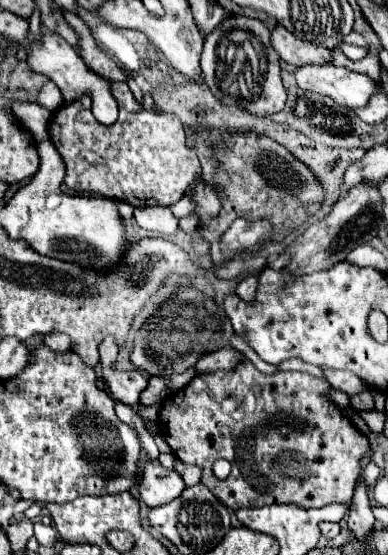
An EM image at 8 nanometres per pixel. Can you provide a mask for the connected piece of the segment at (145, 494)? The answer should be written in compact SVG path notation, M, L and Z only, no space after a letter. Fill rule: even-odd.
M146 462L142 472L142 482L138 484L140 498L150 506L164 506L164 502L172 502L172 498L180 498L186 484L178 472L166 470L158 462Z

